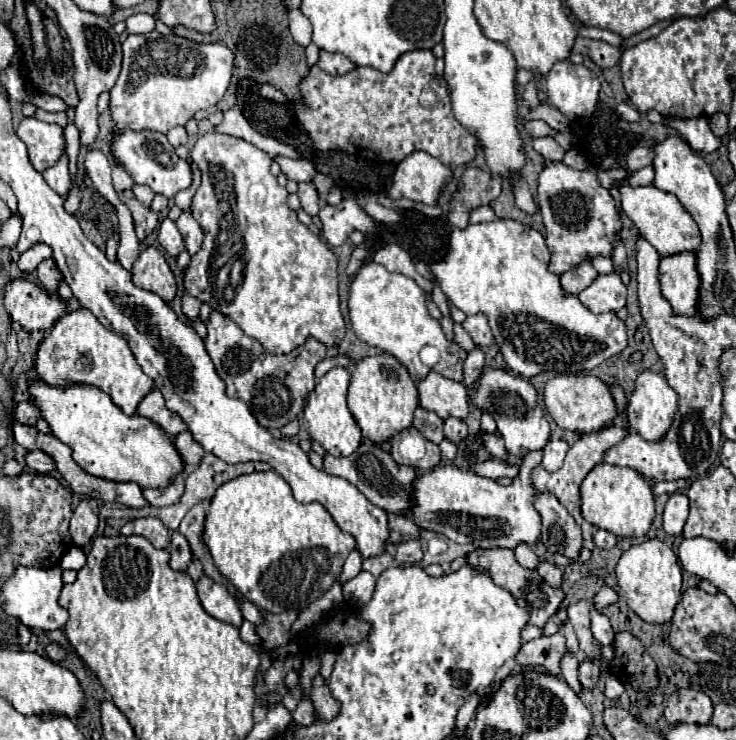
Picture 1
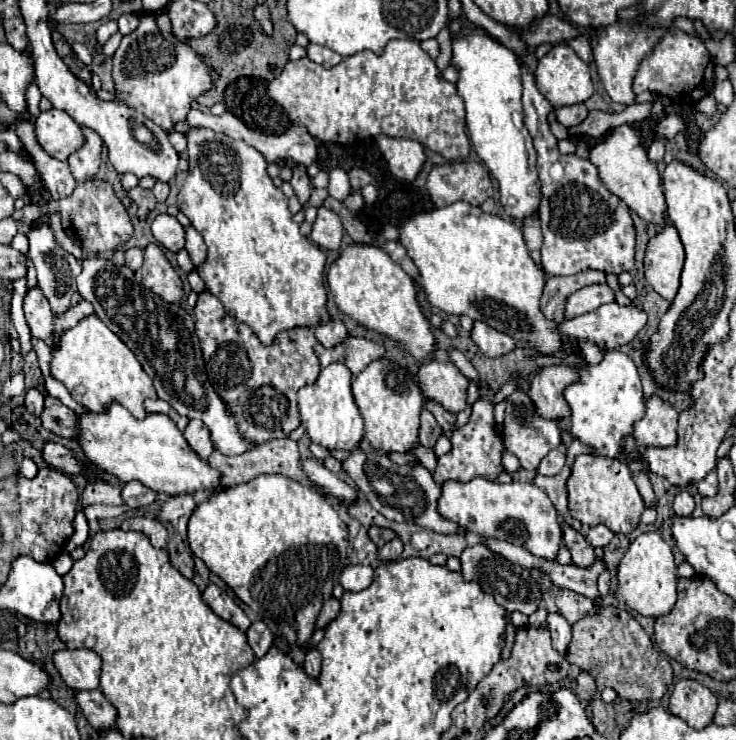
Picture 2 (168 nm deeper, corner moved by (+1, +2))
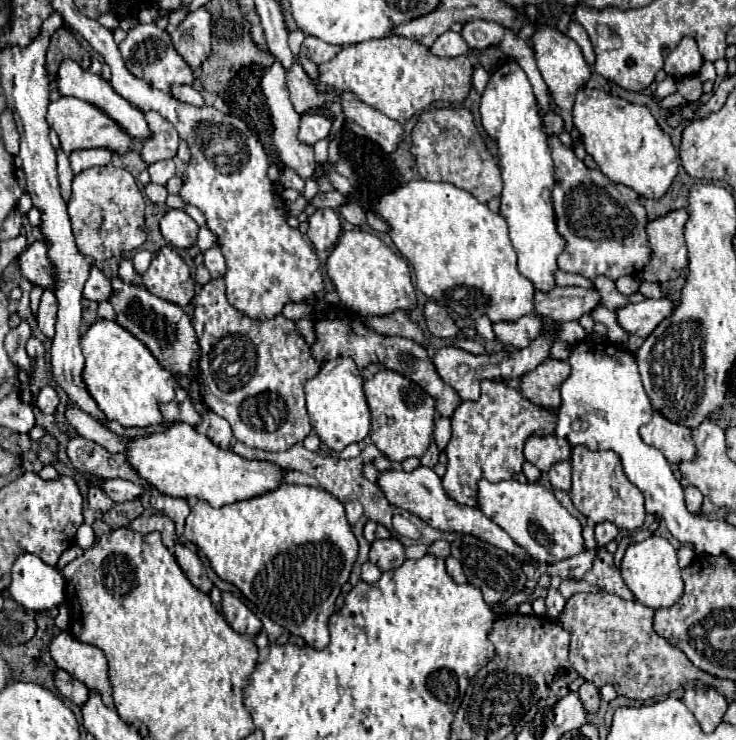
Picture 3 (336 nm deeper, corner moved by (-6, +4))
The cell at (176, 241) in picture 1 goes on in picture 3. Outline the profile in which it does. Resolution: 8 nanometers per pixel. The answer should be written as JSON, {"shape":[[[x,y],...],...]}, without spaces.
{"shape":[[[169,210],[161,218],[161,234],[175,248],[189,248],[197,238],[197,222],[183,210]]]}

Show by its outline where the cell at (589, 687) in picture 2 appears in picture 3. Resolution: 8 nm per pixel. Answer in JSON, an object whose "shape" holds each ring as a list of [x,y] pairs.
{"shape":[[[583,682],[579,688],[579,698],[585,706],[587,712],[597,712],[599,704],[601,704],[601,694],[599,694],[599,686],[595,686],[593,682]]]}

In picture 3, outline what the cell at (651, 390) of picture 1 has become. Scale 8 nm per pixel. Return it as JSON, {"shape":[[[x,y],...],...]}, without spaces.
{"shape":[[[653,412],[651,422],[641,426],[641,438],[645,444],[661,450],[671,464],[693,460],[695,456],[691,430],[667,420],[661,412]]]}

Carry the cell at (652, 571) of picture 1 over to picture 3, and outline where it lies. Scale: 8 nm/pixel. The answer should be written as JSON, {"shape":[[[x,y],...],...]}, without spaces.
{"shape":[[[649,536],[635,546],[629,546],[621,564],[621,576],[627,588],[635,594],[635,600],[653,610],[671,608],[683,596],[683,578],[677,564],[677,550],[663,536]]]}

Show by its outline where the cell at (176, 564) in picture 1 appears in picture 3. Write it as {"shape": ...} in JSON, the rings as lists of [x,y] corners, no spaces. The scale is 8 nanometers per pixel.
{"shape":[[[177,542],[175,544],[175,558],[177,558],[177,564],[181,566],[181,570],[185,572],[185,576],[191,580],[191,584],[197,586],[203,592],[209,592],[211,582],[207,578],[205,566],[201,564],[199,556],[193,550],[189,550],[187,546],[183,546],[183,544]]]}

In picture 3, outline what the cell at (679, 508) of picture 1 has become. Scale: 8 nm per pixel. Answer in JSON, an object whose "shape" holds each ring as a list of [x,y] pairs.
{"shape":[[[687,486],[687,488],[685,488],[685,502],[687,502],[687,510],[689,510],[689,512],[693,512],[693,514],[697,514],[697,512],[701,510],[703,494],[701,494],[697,488]]]}

